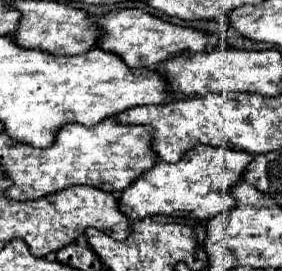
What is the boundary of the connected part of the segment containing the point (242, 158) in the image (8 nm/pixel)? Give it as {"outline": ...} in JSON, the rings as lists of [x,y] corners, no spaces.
{"outline":[[[198,145],[190,149],[188,155],[184,155],[184,159],[180,159],[178,163],[166,163],[160,159],[152,169],[144,171],[140,179],[136,179],[136,183],[132,183],[120,193],[120,211],[132,221],[150,215],[172,213],[184,213],[190,219],[206,221],[234,207],[230,187],[240,181],[246,163],[250,163],[252,159],[254,155],[248,155],[244,151],[232,151],[212,145]]]}

